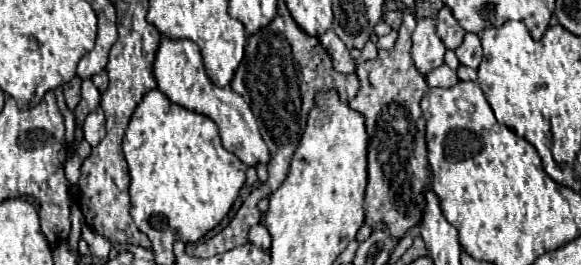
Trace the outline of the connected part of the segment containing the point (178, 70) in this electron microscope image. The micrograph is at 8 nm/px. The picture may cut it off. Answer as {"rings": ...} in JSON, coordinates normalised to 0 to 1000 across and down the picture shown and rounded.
{"rings":[[[279,147],[275,185],[269,200],[269,230],[265,230],[265,291],[272,313],[272,336],[303,396],[337,419],[344,434],[361,442],[375,487],[379,487],[379,517],[382,517],[382,547],[389,570],[403,577],[423,630],[444,630],[444,623],[461,623],[465,608],[465,570],[444,494],[444,464],[434,434],[430,396],[410,358],[403,351],[396,328],[372,328],[348,245],[348,215],[344,215],[344,185],[334,155],[324,147],[310,147],[310,155],[296,155],[296,147]]]}

